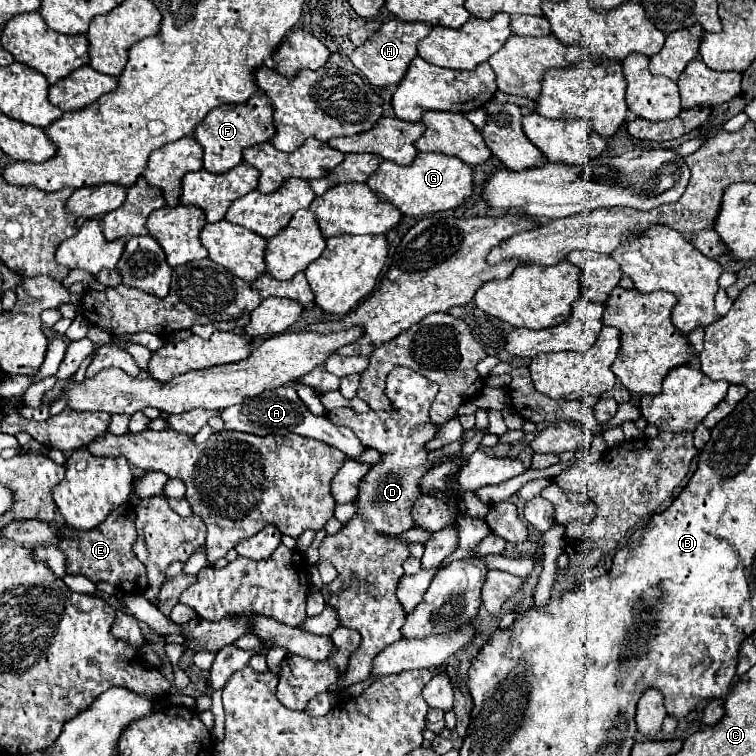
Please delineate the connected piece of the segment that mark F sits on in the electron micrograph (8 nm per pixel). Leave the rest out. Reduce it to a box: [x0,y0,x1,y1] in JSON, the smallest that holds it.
[195,94,275,174]

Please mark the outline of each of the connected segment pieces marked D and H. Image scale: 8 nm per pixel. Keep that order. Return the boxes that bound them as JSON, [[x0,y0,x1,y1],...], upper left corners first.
[[319,366,439,684],[351,20,431,86]]

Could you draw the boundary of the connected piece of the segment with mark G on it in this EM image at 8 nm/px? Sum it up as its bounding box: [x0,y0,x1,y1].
[367,152,473,218]

